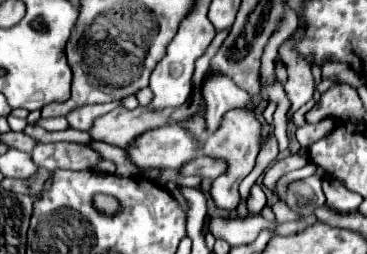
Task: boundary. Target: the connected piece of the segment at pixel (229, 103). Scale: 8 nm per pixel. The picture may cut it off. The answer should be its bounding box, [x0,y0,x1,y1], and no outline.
[202,74,250,132]

